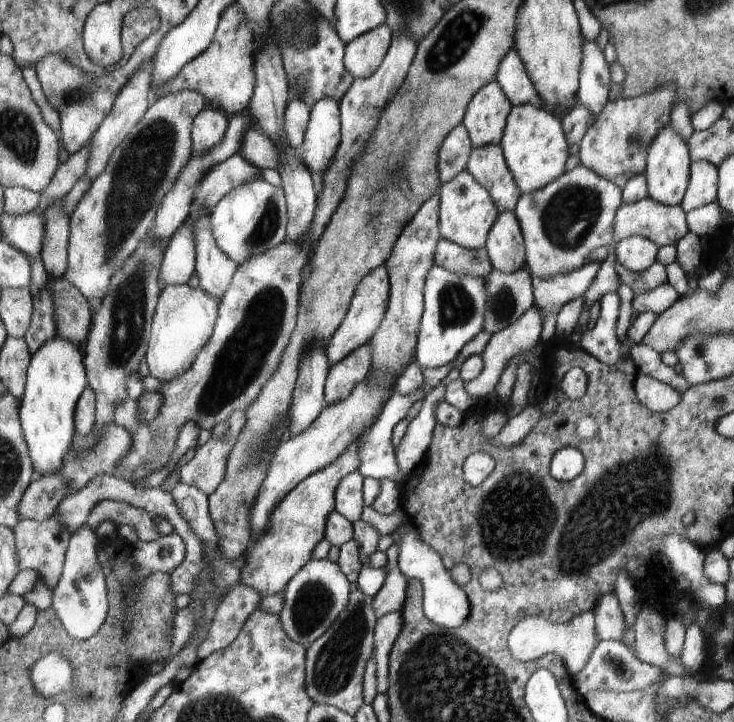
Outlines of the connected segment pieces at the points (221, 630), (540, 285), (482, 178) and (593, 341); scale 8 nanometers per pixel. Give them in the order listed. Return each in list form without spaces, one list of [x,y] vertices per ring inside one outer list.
[[[240,581],[226,592],[220,602],[204,642],[196,652],[197,663],[208,658],[210,654],[228,648],[244,626],[245,620],[258,609],[258,604],[265,601],[258,592],[250,590]]]
[[[588,262],[574,272],[558,274],[554,278],[532,277],[533,305],[540,310],[542,322],[541,341],[550,344],[556,336],[556,316],[568,302],[580,300],[594,282],[598,262]]]
[[[500,144],[471,148],[465,168],[490,194],[498,214],[512,212],[521,196]]]
[[[606,293],[600,299],[600,313],[594,327],[582,334],[580,347],[606,366],[620,366],[626,356],[618,346],[616,325],[620,312],[620,295]]]

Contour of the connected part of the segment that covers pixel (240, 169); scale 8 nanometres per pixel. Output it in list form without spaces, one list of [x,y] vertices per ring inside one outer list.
[[[241,153],[216,164],[210,172],[206,172],[204,180],[196,188],[192,211],[198,208],[214,208],[236,186],[242,186],[248,180],[258,180],[260,178],[258,169],[254,164],[248,164]]]

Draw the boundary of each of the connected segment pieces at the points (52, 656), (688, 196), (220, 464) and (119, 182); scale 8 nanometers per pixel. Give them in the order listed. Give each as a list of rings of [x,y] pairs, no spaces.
[[[50,652],[30,668],[30,680],[34,688],[46,696],[55,696],[60,692],[78,692],[74,688],[72,664],[60,652]]]
[[[705,160],[691,162],[691,164],[688,186],[681,204],[685,213],[717,200],[717,166]]]
[[[236,410],[236,412],[232,412],[224,422],[214,426],[208,442],[202,444],[202,446],[198,445],[192,452],[192,458],[190,458],[182,468],[178,469],[180,481],[188,486],[193,486],[201,490],[206,495],[212,494],[212,492],[220,486],[220,482],[224,480],[228,454],[230,454],[230,450],[234,448],[245,422],[245,411]]]
[[[195,90],[172,92],[166,98],[152,101],[144,118],[140,119],[140,122],[132,128],[132,132],[112,152],[104,172],[91,183],[86,194],[80,198],[70,217],[67,267],[63,277],[71,282],[72,286],[76,286],[87,300],[102,301],[108,294],[110,278],[118,270],[122,270],[124,262],[138,248],[138,242],[143,242],[146,238],[160,208],[160,202],[174,186],[178,174],[184,170],[184,166],[192,157],[192,122],[207,105],[204,95]]]

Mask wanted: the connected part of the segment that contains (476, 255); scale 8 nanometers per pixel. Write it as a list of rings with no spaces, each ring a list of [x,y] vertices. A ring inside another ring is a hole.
[[[440,239],[434,250],[434,264],[452,274],[470,274],[484,278],[492,272],[486,248],[466,250],[449,240]]]

